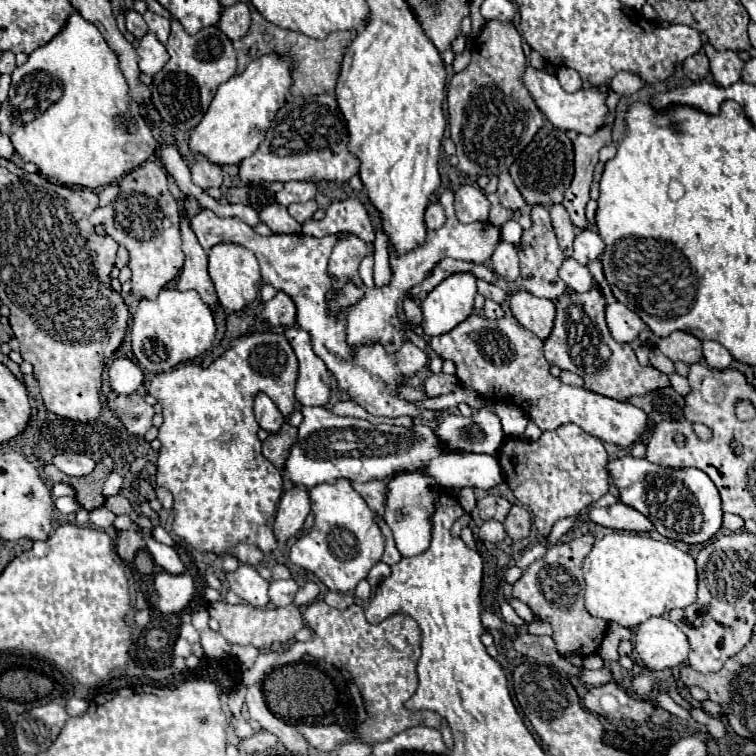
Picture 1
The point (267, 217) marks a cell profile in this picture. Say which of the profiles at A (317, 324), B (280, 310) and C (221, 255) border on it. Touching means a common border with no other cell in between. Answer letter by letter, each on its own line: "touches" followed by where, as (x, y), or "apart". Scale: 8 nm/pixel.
A: touches (287, 233)
B: apart
C: apart

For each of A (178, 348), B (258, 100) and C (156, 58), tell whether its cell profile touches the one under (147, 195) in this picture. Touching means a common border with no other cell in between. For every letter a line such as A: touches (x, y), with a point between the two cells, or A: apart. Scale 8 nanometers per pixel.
A: touches (154, 297)
B: apart
C: apart

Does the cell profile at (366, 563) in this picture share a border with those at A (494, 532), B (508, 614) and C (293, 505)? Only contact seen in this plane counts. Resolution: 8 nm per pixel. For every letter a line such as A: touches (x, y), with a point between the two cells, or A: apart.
A: apart
B: apart
C: touches (309, 499)

